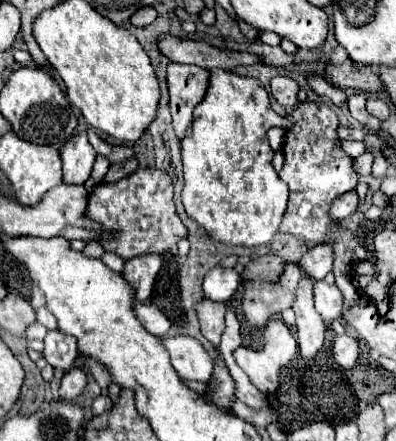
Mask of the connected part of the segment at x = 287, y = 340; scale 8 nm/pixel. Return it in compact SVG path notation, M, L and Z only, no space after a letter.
M269 320L263 333L266 341L261 352L241 346L235 350L235 358L253 386L257 386L263 394L269 394L279 386L279 370L295 358L297 340L280 320Z

